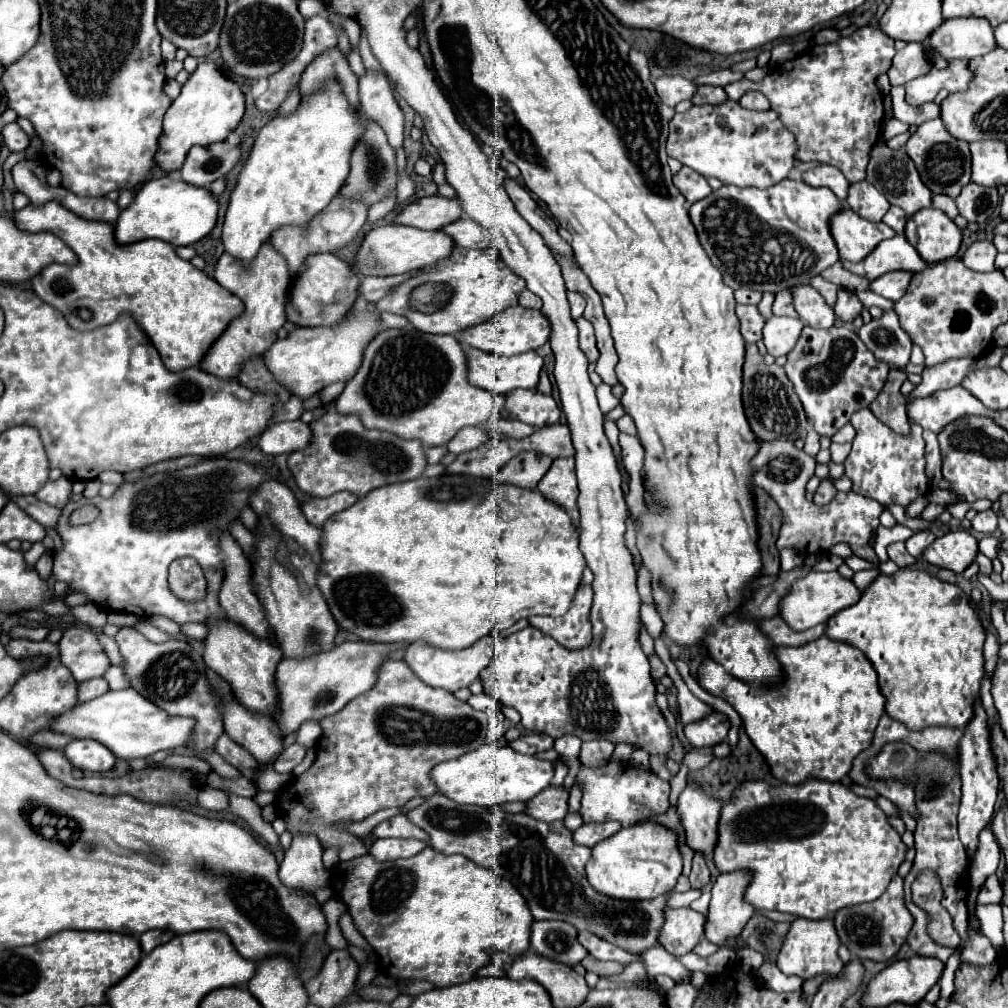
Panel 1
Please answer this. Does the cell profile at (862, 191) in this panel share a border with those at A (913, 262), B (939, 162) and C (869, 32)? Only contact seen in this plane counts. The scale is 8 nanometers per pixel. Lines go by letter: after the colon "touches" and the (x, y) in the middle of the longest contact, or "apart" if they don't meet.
A: apart
B: apart
C: touches (858, 181)

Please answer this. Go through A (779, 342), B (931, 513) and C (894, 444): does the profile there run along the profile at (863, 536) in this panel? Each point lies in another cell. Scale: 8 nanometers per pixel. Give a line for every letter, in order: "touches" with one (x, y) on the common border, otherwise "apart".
A: apart
B: apart
C: touches (868, 497)

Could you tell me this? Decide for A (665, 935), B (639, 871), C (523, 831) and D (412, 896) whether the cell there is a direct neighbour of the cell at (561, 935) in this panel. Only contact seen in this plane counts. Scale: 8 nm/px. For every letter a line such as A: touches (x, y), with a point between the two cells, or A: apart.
A: apart
B: apart
C: touches (560, 920)
D: touches (530, 933)

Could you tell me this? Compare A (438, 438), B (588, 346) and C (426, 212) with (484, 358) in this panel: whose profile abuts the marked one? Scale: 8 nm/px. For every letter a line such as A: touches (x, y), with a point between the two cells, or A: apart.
A: touches (473, 384)
B: apart
C: apart

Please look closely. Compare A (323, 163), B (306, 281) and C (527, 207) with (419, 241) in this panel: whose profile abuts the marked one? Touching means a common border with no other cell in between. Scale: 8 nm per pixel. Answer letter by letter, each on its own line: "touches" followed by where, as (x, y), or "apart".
A: apart
B: touches (354, 270)
C: apart

